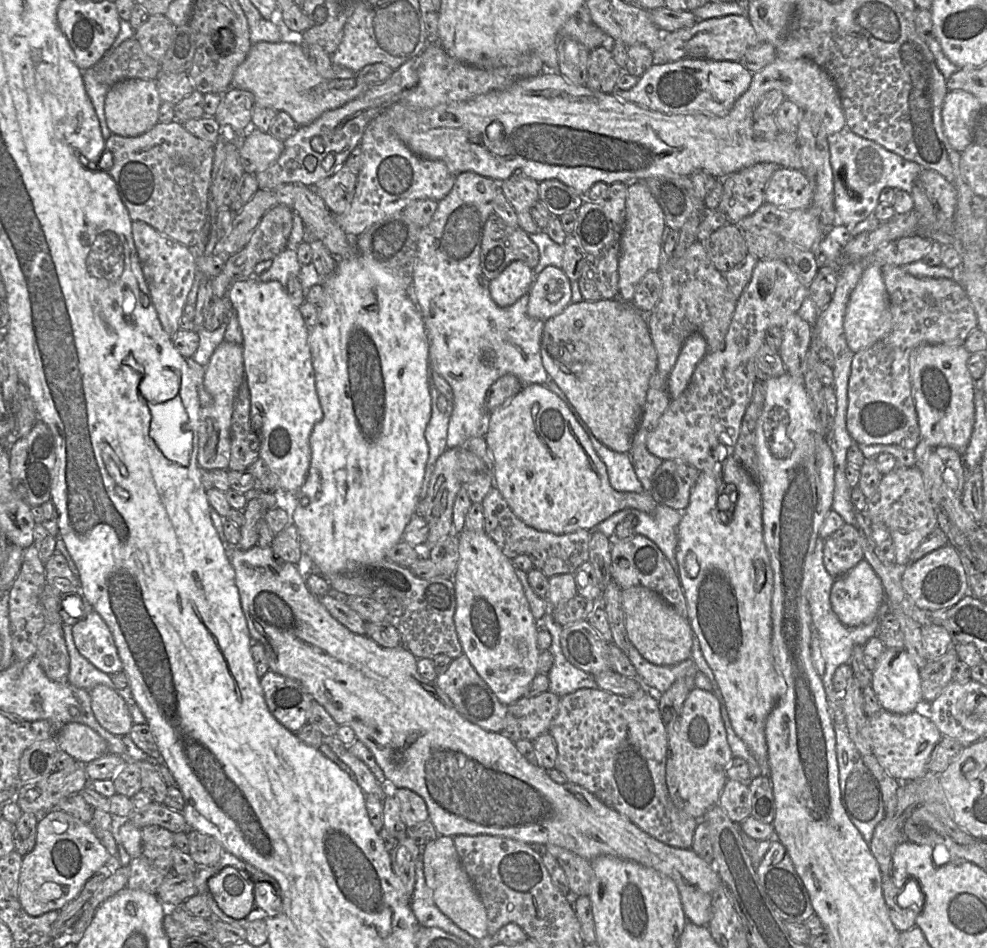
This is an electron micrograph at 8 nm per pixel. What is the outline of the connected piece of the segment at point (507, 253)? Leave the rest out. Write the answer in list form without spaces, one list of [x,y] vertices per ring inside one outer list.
[[[492,213],[483,229],[480,267],[488,281],[497,278],[512,262],[521,261],[534,269],[539,261],[538,247],[520,227],[507,225]]]

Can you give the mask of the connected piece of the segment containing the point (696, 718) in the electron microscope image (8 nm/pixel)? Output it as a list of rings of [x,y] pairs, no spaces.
[[[694,687],[686,698],[680,715],[673,723],[667,724],[666,729],[668,734],[666,784],[669,796],[677,808],[701,820],[708,809],[719,802],[727,781],[727,769],[734,758],[727,742],[719,700],[712,692]]]

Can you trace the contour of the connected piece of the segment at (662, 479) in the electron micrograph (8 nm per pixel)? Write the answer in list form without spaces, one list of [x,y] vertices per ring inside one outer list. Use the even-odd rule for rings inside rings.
[[[663,460],[651,479],[649,493],[658,505],[683,512],[700,471],[684,461]]]

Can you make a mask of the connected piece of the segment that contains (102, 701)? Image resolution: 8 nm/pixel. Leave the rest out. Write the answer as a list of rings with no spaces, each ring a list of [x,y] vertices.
[[[97,685],[90,691],[91,707],[98,723],[108,732],[120,737],[130,733],[133,726],[127,703],[116,690]]]

